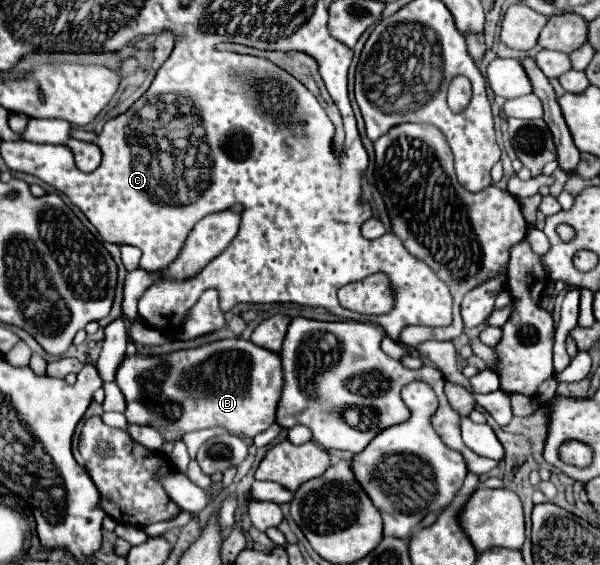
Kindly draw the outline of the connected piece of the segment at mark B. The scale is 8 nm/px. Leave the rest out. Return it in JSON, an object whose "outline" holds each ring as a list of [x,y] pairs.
{"outline":[[[231,338],[165,356],[127,356],[119,366],[115,382],[127,402],[127,422],[157,428],[165,442],[179,442],[187,432],[213,426],[221,426],[233,436],[255,438],[275,422],[275,408],[279,402],[279,390],[283,386],[283,370],[280,354],[263,350],[250,340]]]}

